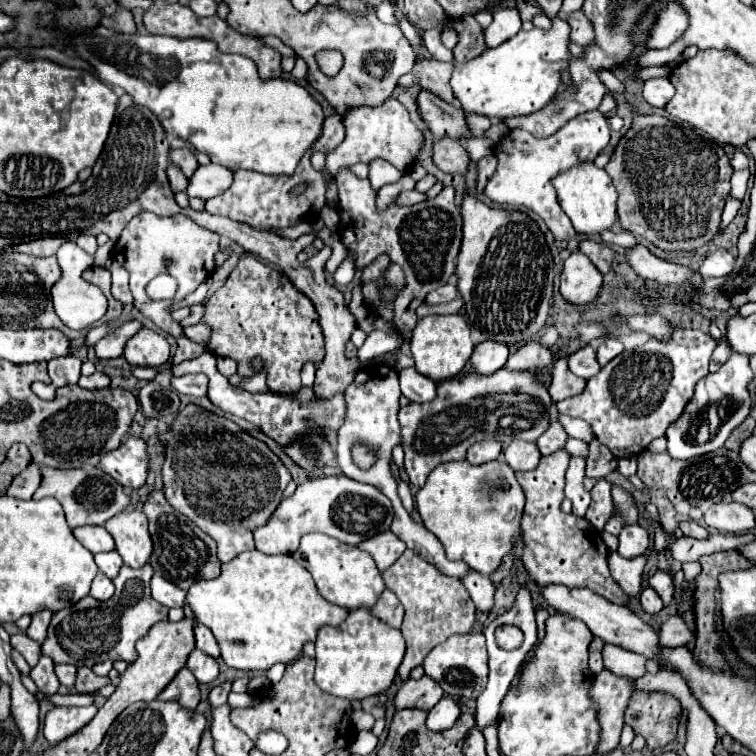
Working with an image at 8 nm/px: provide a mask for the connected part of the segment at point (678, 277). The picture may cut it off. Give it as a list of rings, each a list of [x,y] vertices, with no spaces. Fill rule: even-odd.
[[[642,243],[628,247],[626,261],[642,279],[650,279],[650,281],[656,281],[660,285],[686,283],[688,281],[692,285],[692,289],[696,289],[702,283],[702,277],[700,277],[698,271],[692,271],[688,267],[682,267],[682,265],[668,263],[668,261],[652,255]]]

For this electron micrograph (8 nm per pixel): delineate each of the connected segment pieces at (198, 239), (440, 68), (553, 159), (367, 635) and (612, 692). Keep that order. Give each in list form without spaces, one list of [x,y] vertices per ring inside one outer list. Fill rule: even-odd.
[[[142,211],[138,213],[122,231],[122,237],[116,243],[116,253],[122,255],[124,267],[130,273],[130,289],[134,295],[134,307],[148,319],[152,319],[162,331],[180,337],[182,327],[172,319],[167,311],[168,307],[176,301],[184,299],[188,293],[192,293],[204,279],[208,279],[214,271],[214,255],[220,251],[218,245],[220,237],[200,225],[196,225],[192,219],[184,215],[172,215],[172,217],[158,217],[154,213]],[[160,273],[168,273],[178,281],[178,291],[174,299],[153,301],[146,295],[146,285]]]
[[[436,59],[418,61],[410,73],[406,73],[398,79],[398,87],[408,87],[418,77],[424,89],[432,91],[440,99],[454,105],[456,97],[450,87],[450,75],[452,75],[452,63],[440,63]]]
[[[588,111],[580,117],[574,117],[560,131],[544,139],[538,139],[530,135],[528,131],[514,129],[496,147],[498,169],[496,169],[496,175],[488,181],[484,193],[500,205],[528,207],[536,211],[546,221],[548,229],[554,233],[558,241],[562,239],[570,241],[576,237],[576,231],[568,215],[562,211],[556,199],[556,191],[550,185],[550,179],[584,159],[594,159],[608,145],[608,141],[610,141],[610,127],[608,127],[606,117],[600,111]]]
[[[370,609],[350,611],[340,627],[322,627],[318,631],[314,681],[324,693],[350,701],[384,693],[394,683],[404,649],[406,643],[400,629],[380,623]]]
[[[602,671],[594,677],[590,693],[594,703],[598,705],[600,719],[600,743],[596,745],[596,753],[604,755],[618,747],[620,731],[624,727],[624,709],[628,705],[632,689],[632,679],[616,677],[610,671]]]

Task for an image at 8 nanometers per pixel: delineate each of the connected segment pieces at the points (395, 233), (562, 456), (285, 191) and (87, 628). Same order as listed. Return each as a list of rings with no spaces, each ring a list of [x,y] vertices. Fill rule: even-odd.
[[[340,169],[336,173],[336,187],[338,187],[338,209],[340,209],[340,235],[342,243],[356,241],[354,251],[358,253],[358,261],[368,265],[380,253],[388,253],[394,263],[404,267],[408,287],[396,301],[396,325],[402,333],[402,341],[410,341],[410,335],[416,326],[416,307],[424,303],[426,295],[442,285],[456,271],[456,255],[460,253],[462,243],[462,217],[460,209],[454,201],[454,187],[444,185],[444,189],[428,201],[410,207],[398,207],[396,203],[390,205],[384,213],[376,211],[377,192],[370,187],[370,181],[364,179],[364,193],[362,181],[350,171]]]
[[[560,449],[548,457],[542,457],[534,471],[516,473],[516,479],[526,493],[526,507],[520,519],[524,541],[522,563],[538,585],[560,583],[566,587],[588,587],[616,605],[628,605],[630,595],[626,595],[610,575],[608,547],[602,543],[600,533],[584,517],[566,515],[560,509],[568,459],[568,451]]]
[[[306,153],[296,167],[292,177],[286,175],[262,175],[256,171],[234,171],[234,183],[222,195],[206,201],[206,211],[212,215],[224,215],[236,221],[244,221],[252,227],[288,227],[298,225],[308,215],[308,221],[320,215],[320,209],[326,205],[326,187],[332,181],[332,173],[328,169],[316,171],[310,163],[310,153]],[[298,183],[308,183],[304,195],[292,197],[290,189]]]
[[[144,565],[140,569],[122,567],[114,579],[116,593],[112,599],[98,601],[90,595],[80,599],[76,605],[54,613],[48,627],[48,637],[42,643],[42,655],[48,655],[54,663],[70,663],[76,667],[92,667],[100,661],[136,661],[136,641],[144,637],[154,623],[168,619],[168,607],[156,603],[150,595],[150,579],[154,569]]]

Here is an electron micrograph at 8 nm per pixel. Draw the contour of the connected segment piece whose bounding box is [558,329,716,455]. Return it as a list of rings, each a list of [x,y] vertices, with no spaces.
[[[676,329],[670,343],[650,339],[612,359],[598,375],[588,379],[584,393],[560,401],[558,411],[590,423],[594,437],[610,451],[640,455],[680,417],[696,383],[710,373],[708,363],[714,347],[710,335],[698,329]]]

